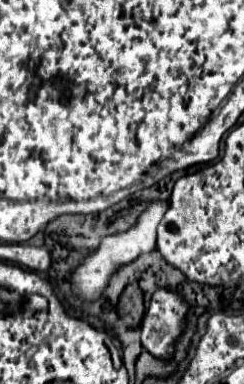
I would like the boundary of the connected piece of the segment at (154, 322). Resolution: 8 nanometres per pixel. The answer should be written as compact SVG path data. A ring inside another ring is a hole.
M159 289L153 293L149 309L141 323L141 343L143 347L155 355L167 359L173 349L169 349L181 333L185 325L187 305L183 305L181 297L173 291Z

